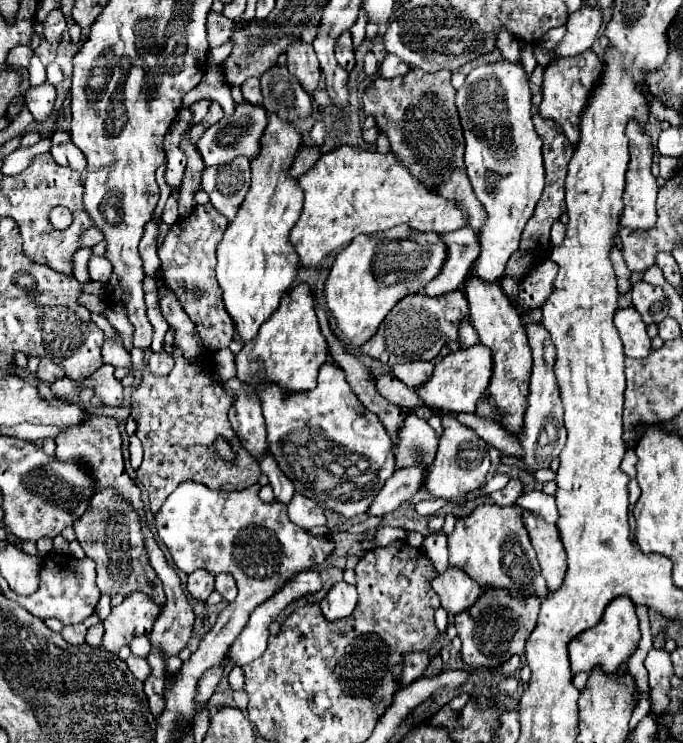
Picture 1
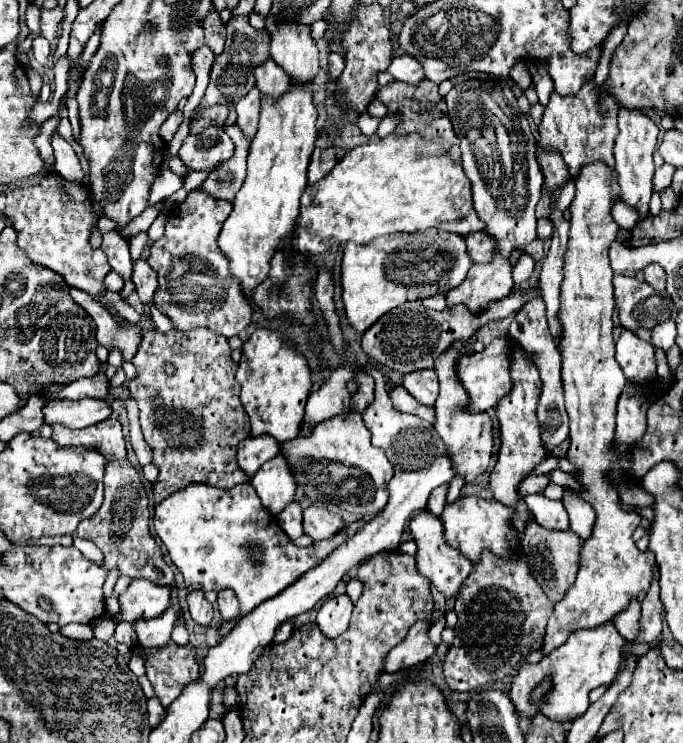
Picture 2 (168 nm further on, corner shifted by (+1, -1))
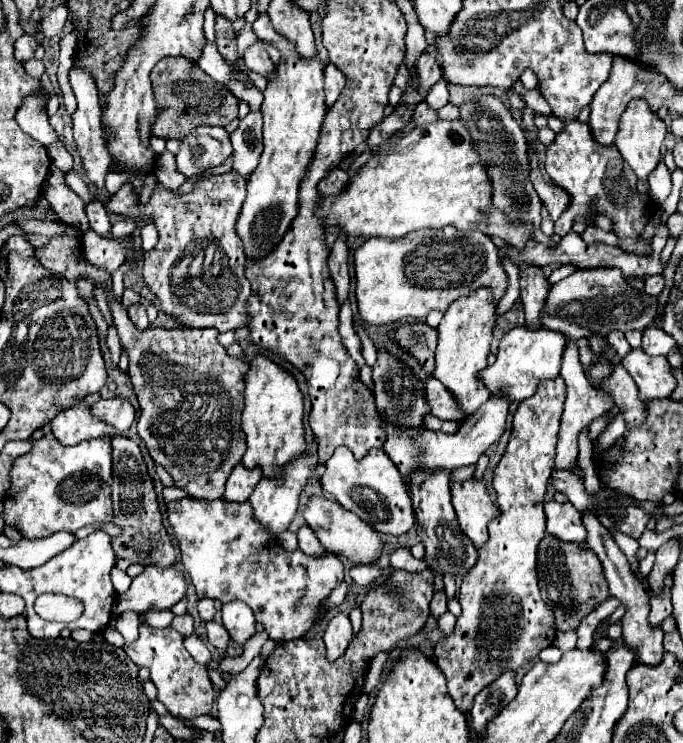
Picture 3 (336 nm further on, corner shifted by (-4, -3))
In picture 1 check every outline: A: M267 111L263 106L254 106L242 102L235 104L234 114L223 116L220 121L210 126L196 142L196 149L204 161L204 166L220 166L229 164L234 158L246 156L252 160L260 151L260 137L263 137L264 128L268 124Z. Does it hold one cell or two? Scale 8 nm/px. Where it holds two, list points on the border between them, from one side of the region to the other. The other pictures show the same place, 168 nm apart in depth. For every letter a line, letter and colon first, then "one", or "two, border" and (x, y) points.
A: one

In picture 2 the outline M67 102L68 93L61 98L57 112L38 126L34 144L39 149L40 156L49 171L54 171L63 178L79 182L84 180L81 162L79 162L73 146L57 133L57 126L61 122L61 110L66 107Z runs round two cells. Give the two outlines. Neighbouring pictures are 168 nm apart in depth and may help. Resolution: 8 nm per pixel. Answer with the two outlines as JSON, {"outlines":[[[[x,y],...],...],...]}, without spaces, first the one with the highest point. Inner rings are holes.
{"outlines":[[[[66,93],[59,102],[59,109],[51,116],[51,118],[45,120],[43,124],[38,126],[38,134],[34,136],[34,144],[39,149],[40,156],[47,165],[49,171],[53,171],[54,152],[51,146],[51,140],[53,134],[57,133],[57,126],[61,122],[61,110],[66,107],[68,102],[68,93]]],[[[58,133],[53,134],[50,143],[54,152],[53,171],[63,178],[74,179],[77,182],[84,180],[82,165],[73,146]]]]}

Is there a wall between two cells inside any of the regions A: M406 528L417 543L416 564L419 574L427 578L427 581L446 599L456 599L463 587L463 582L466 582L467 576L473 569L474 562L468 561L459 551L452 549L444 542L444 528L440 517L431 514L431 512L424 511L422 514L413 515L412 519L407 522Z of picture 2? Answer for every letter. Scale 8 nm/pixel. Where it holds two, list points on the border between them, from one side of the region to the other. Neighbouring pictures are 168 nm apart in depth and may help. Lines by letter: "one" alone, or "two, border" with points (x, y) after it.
A: one

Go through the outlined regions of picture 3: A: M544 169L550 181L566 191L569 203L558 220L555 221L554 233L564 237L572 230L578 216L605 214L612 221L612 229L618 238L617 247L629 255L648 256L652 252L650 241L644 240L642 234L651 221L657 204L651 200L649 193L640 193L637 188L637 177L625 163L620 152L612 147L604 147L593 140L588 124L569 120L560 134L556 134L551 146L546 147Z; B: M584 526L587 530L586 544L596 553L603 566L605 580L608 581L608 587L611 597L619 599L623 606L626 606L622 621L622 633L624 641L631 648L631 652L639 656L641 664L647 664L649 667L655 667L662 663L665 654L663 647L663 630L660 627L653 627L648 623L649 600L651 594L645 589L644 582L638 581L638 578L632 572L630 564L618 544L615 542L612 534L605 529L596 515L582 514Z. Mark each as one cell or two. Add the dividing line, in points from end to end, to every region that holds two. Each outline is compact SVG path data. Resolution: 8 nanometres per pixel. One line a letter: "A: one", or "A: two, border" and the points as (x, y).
A: one
B: one

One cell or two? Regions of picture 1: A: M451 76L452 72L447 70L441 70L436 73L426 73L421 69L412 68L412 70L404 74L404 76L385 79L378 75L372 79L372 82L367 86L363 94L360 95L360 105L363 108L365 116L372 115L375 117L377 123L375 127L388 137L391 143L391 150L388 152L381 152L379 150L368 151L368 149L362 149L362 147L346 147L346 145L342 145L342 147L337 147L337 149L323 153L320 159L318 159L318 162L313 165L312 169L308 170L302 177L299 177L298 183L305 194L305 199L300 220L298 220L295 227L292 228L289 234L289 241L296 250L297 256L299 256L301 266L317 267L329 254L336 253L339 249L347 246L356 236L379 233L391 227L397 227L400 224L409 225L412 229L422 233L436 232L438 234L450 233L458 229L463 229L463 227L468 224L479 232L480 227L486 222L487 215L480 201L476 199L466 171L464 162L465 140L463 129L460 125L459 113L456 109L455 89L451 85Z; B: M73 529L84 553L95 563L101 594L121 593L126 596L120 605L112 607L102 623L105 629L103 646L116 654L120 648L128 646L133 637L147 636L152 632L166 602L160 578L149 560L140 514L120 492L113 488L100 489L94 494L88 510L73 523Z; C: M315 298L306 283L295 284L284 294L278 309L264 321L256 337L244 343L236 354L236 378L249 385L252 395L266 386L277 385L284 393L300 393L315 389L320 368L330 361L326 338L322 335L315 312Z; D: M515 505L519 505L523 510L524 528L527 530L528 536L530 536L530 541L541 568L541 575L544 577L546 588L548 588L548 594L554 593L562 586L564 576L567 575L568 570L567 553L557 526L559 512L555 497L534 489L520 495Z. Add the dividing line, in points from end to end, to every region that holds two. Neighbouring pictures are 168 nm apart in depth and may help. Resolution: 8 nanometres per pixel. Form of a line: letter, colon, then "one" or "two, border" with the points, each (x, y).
A: two, border (390, 150), (427, 188), (432, 189), (441, 196), (453, 199), (464, 213), (467, 223)
B: two, border (126, 596), (130, 592), (139, 590), (145, 592), (161, 606)
C: one
D: two, border (523, 512), (531, 512), (547, 522), (556, 524)

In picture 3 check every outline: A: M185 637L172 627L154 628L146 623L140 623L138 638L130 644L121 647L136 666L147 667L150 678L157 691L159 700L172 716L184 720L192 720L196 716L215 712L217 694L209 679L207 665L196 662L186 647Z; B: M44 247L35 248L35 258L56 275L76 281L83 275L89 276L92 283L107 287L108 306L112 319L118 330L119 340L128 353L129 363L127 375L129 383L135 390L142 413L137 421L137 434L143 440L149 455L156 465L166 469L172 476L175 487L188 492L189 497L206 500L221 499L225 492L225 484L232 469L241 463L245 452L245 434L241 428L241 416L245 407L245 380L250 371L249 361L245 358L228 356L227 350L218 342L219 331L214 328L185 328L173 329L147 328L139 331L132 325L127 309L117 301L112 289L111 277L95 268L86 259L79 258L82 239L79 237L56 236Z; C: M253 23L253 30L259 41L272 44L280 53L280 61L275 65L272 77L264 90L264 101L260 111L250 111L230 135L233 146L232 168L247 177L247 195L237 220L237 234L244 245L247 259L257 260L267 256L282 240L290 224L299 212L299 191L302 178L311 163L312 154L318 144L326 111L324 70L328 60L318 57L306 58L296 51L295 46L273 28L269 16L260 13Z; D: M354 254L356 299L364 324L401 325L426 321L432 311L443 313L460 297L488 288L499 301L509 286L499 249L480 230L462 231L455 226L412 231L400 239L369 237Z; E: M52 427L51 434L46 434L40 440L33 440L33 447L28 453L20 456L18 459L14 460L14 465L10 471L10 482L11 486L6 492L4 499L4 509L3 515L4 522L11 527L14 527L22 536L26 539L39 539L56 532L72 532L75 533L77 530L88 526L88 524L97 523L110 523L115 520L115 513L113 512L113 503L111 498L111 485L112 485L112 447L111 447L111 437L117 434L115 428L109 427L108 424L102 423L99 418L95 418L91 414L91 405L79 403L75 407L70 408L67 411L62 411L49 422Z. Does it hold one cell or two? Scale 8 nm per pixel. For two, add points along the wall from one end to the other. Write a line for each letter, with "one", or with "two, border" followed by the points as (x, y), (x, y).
A: one
B: one
C: two, border (260, 111), (262, 119), (262, 150), (256, 167), (247, 177)
D: one
E: two, border (51, 432), (63, 445), (72, 445), (94, 436), (108, 435), (110, 437)

